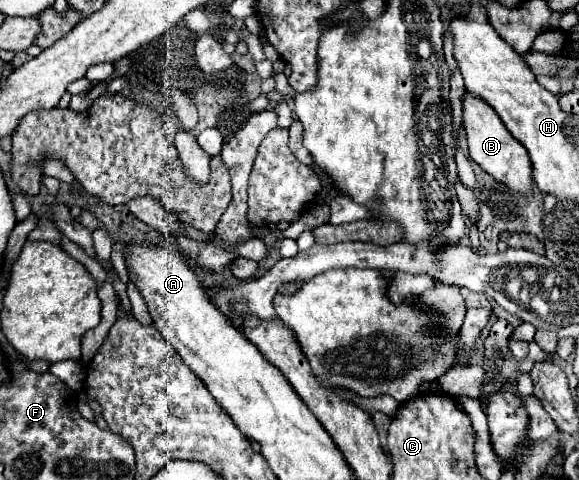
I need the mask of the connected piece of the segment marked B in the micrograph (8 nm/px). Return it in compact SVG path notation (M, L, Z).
M468 91L462 95L462 125L470 147L470 159L476 161L496 181L508 185L514 191L528 195L532 185L532 165L528 159L528 151L508 133L496 111L484 99Z

